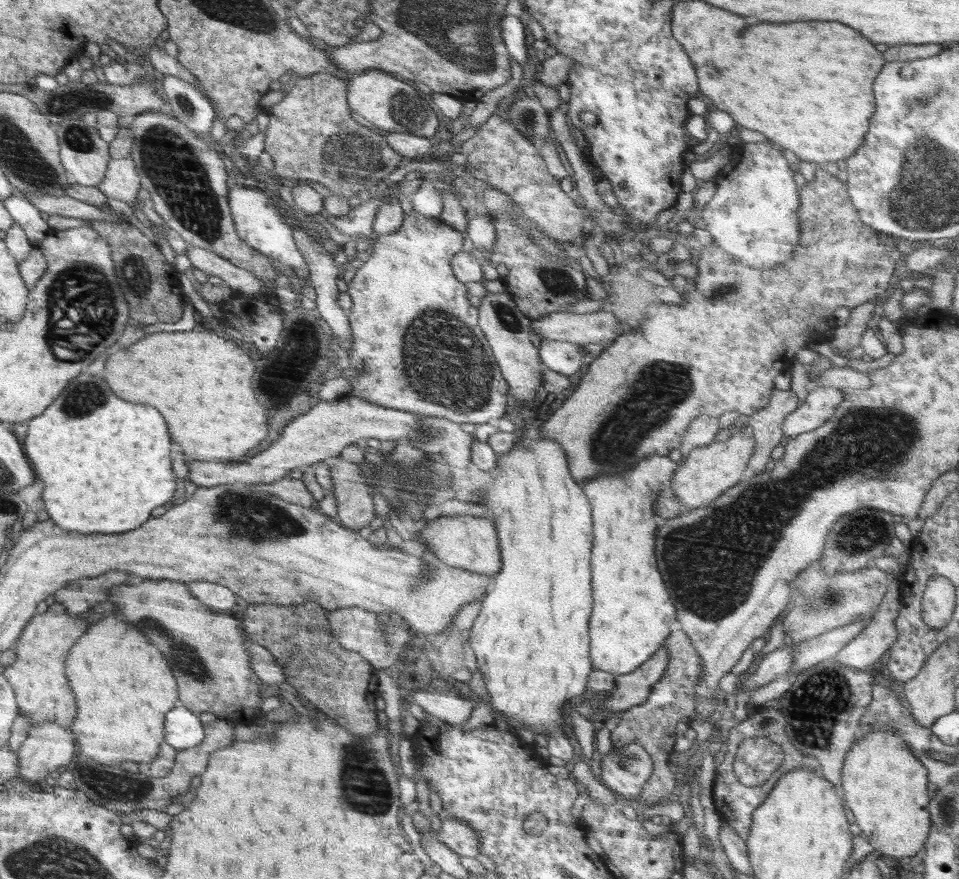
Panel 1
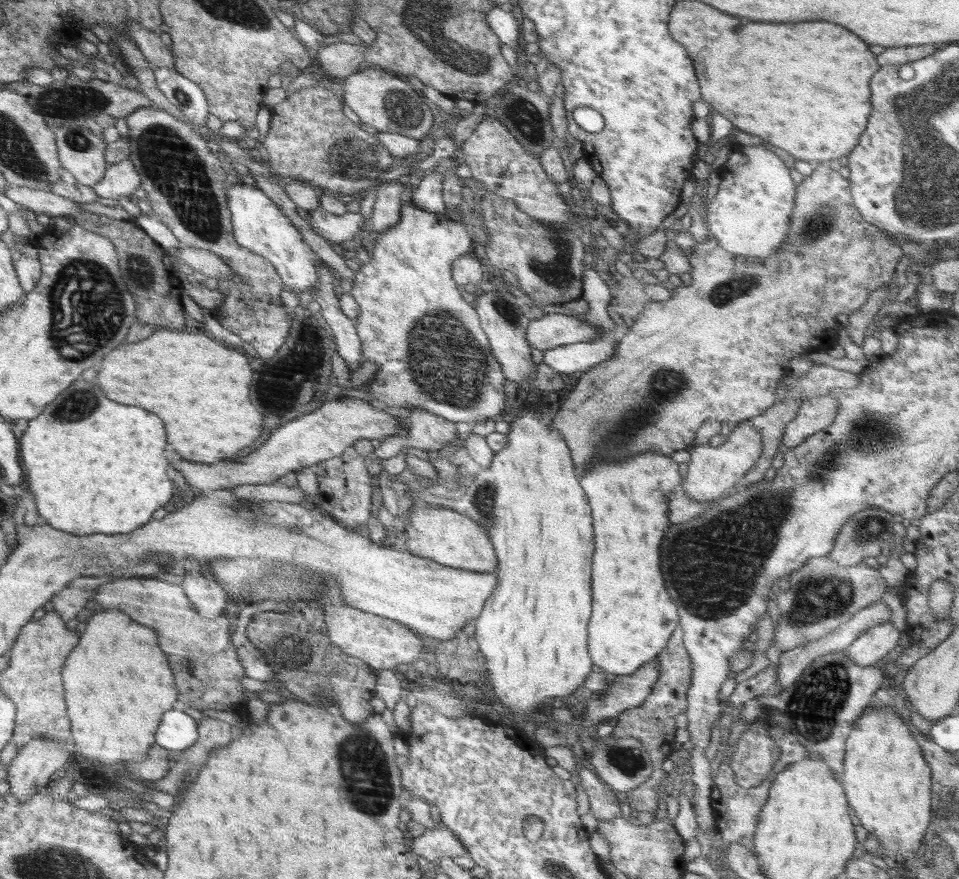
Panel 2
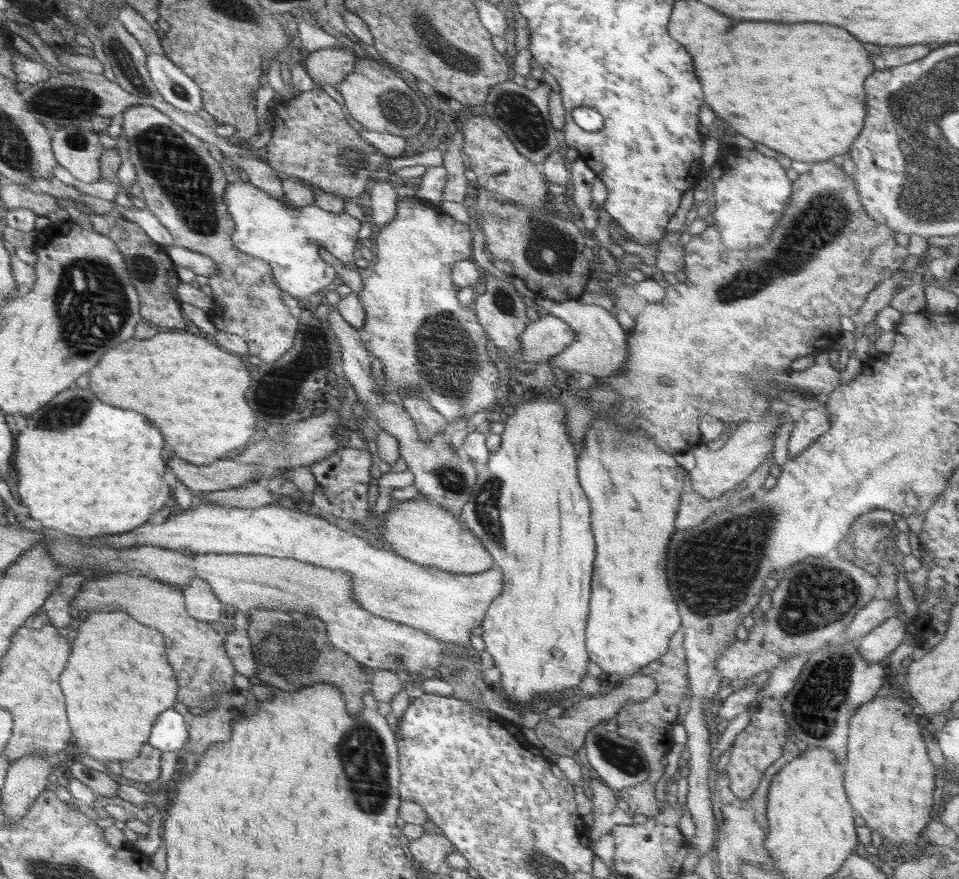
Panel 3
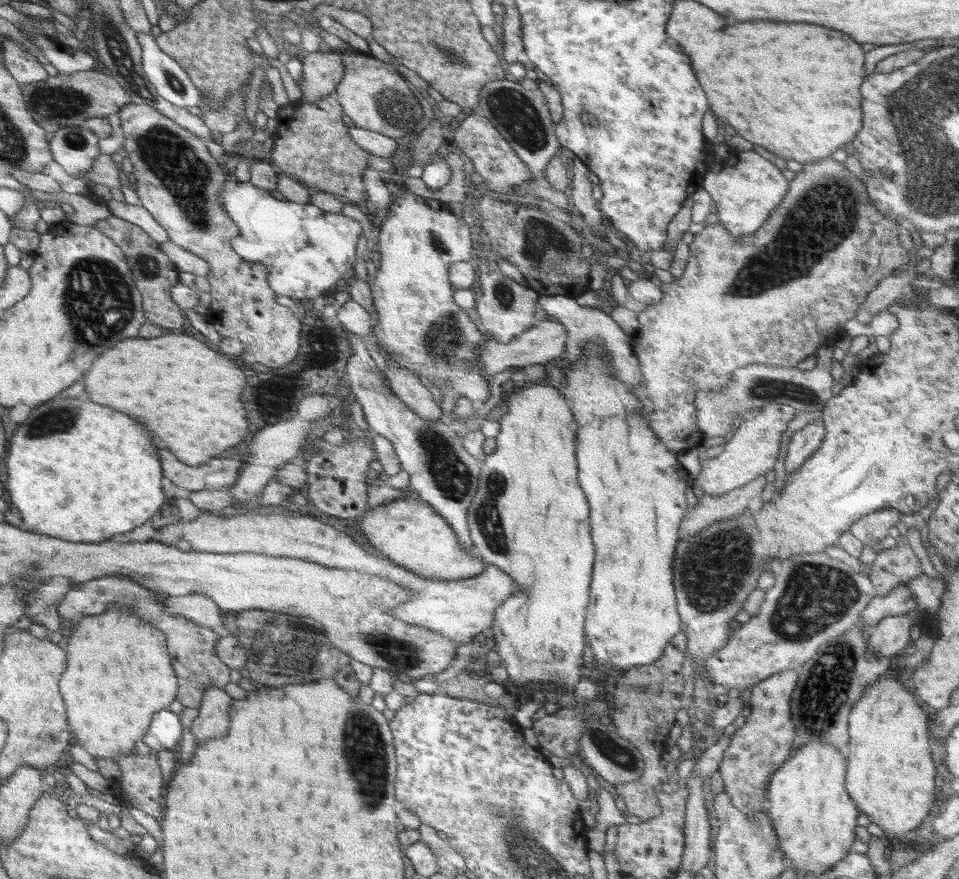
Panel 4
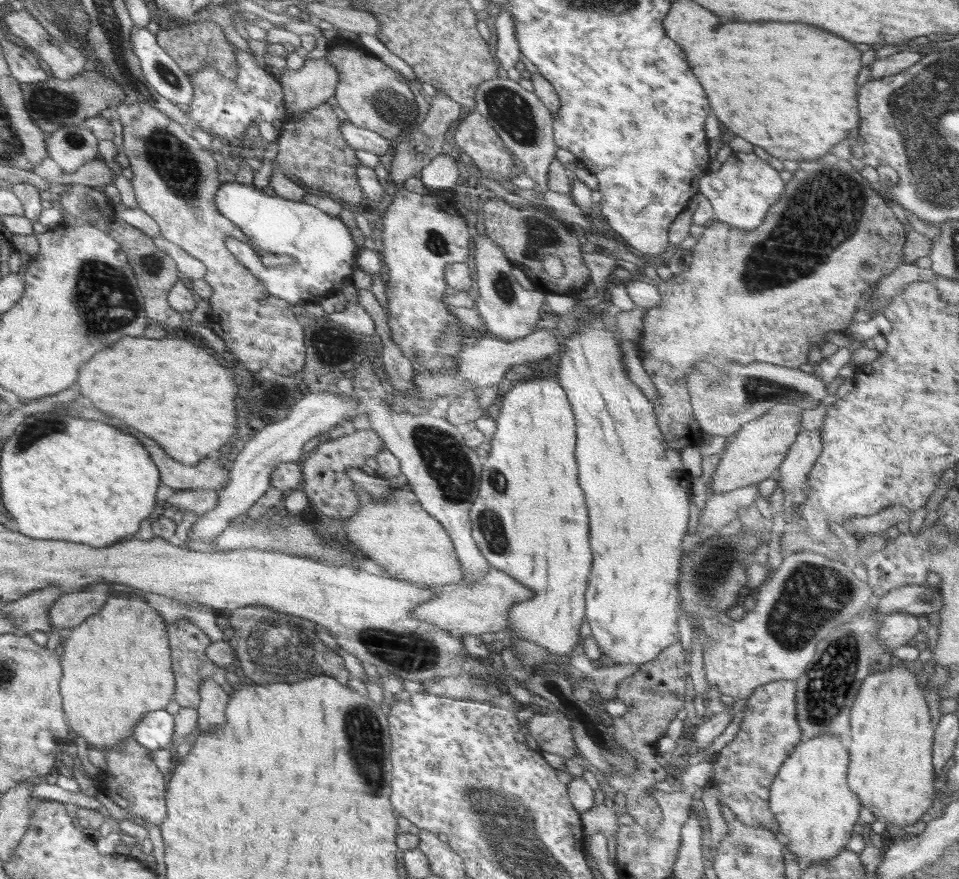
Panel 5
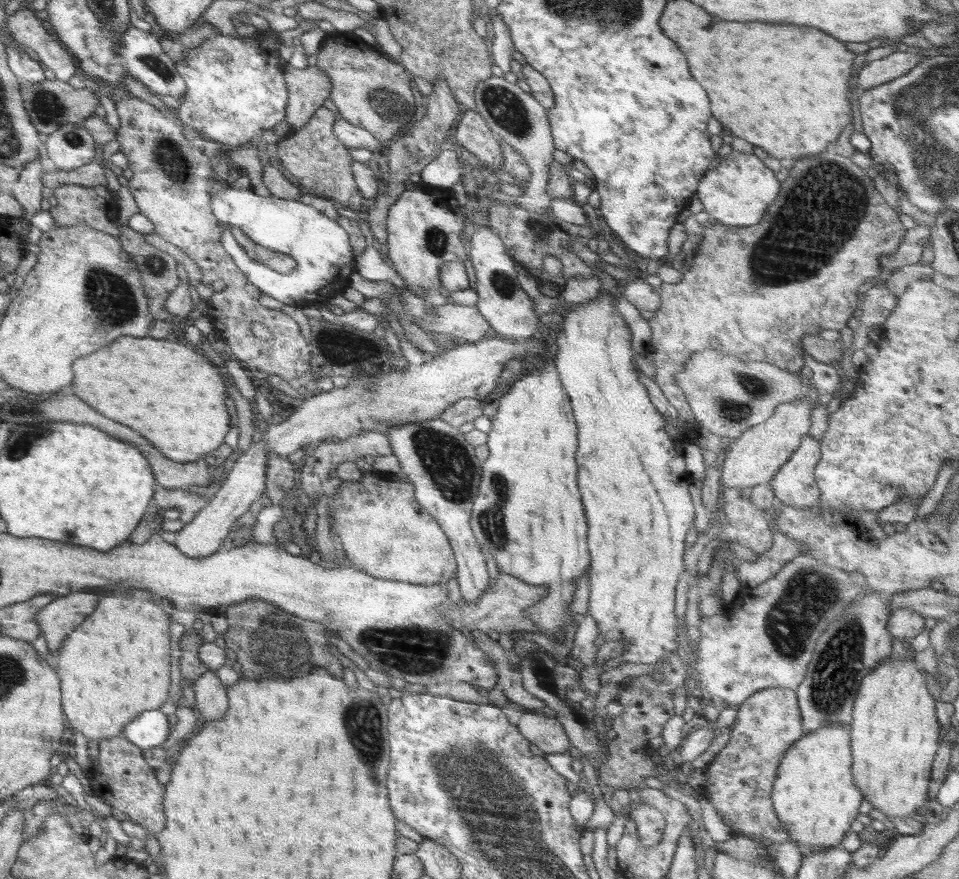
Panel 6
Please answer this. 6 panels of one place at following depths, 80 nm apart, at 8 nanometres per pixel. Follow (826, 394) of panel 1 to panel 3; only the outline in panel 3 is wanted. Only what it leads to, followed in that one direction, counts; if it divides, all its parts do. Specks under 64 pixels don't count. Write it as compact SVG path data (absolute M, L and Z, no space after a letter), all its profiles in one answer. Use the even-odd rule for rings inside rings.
M826 406L804 410L802 419L795 422L796 425L792 429L788 441L787 458L796 458L830 428L830 417L827 410Z

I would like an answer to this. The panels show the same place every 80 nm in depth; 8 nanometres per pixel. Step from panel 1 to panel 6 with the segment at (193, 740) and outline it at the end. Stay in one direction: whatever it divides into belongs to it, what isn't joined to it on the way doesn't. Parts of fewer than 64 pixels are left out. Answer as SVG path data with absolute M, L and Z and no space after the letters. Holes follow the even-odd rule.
M156 709L144 711L124 729L121 736L132 745L145 750L160 747L169 734L168 717Z

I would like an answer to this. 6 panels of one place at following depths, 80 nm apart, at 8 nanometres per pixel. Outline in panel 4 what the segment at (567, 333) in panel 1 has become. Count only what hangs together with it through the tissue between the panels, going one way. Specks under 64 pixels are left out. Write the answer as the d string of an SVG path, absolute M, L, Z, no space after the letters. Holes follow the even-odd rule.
M553 320L536 321L526 332L520 334L506 344L496 339L487 340L480 346L477 360L483 368L484 377L494 378L498 372L504 372L507 368L516 366L528 366L528 364L542 364L549 362L562 354L567 341L567 330L560 322Z

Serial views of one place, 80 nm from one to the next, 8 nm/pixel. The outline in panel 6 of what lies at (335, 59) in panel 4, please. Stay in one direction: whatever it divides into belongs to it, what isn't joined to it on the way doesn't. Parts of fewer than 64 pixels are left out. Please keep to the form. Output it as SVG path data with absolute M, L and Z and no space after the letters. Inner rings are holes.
M290 64L285 65L285 79L289 88L285 121L291 128L302 128L329 98L331 80L317 66L300 69Z

